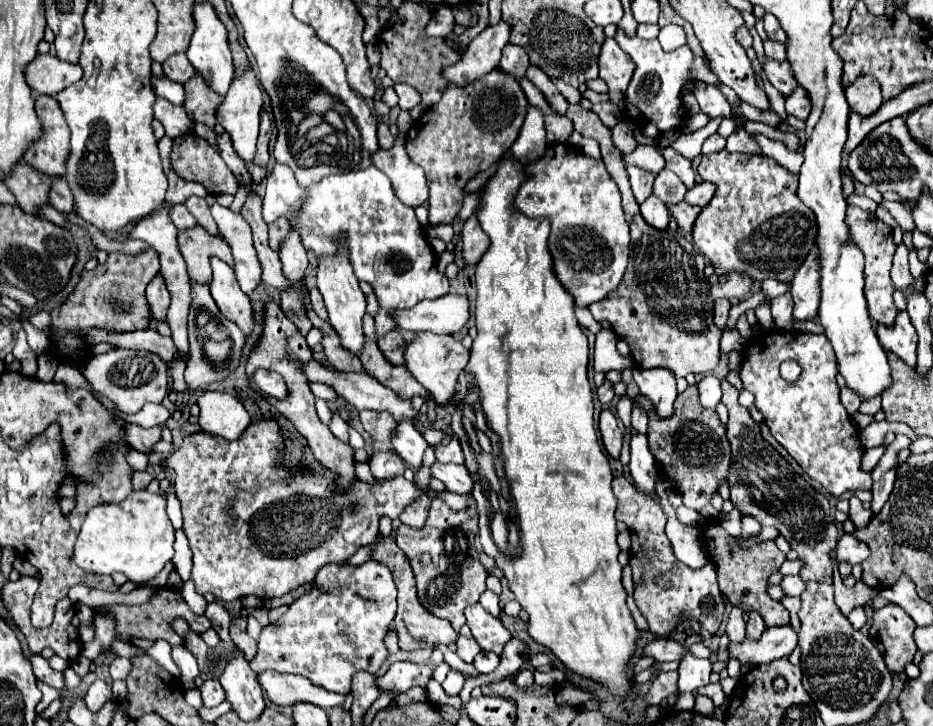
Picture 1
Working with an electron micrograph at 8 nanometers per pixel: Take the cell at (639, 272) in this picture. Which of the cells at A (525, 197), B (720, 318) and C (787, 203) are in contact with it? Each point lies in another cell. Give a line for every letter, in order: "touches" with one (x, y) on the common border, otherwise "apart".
A: touches (623, 213)
B: touches (713, 318)
C: touches (697, 248)

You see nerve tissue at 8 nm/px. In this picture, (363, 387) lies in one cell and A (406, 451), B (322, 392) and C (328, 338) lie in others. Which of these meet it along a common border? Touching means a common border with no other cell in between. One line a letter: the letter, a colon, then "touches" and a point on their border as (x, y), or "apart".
A: touches (406, 418)
B: touches (327, 385)
C: touches (340, 370)

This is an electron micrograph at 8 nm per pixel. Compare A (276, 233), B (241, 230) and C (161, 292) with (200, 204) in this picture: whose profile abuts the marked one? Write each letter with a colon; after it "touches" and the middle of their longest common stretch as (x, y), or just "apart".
A: apart
B: touches (214, 221)
C: apart

